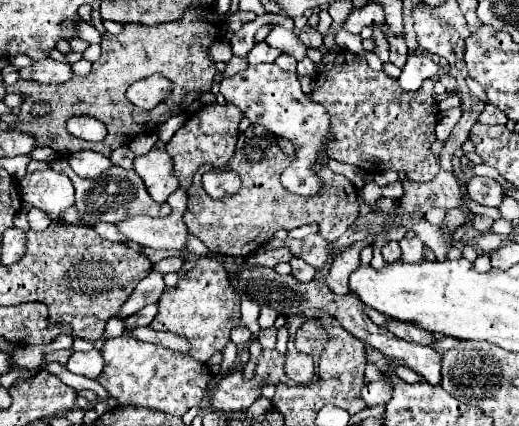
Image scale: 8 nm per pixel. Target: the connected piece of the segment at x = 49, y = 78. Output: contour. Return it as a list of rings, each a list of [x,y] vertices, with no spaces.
[[[43,59],[43,61],[35,61],[31,67],[27,69],[19,69],[19,77],[21,79],[31,79],[43,85],[51,85],[51,83],[65,83],[73,77],[73,69],[69,63],[61,63],[55,59]]]

